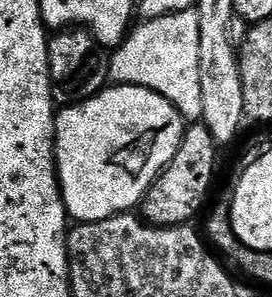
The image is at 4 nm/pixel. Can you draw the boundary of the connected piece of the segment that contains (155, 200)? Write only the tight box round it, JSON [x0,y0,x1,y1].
[140,123,219,229]

